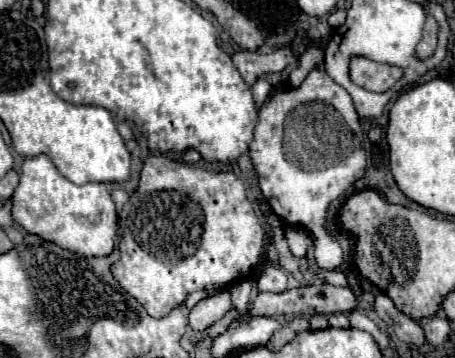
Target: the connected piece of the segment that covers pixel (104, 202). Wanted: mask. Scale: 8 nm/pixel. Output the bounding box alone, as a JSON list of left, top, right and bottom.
[12,154,118,256]

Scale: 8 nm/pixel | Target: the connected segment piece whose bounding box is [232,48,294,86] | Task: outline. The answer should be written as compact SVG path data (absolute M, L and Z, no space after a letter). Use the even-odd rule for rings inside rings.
M280 48L272 54L258 54L258 52L236 52L232 56L234 66L242 74L246 84L254 84L260 76L268 72L282 72L290 60L294 60L292 52L288 48Z

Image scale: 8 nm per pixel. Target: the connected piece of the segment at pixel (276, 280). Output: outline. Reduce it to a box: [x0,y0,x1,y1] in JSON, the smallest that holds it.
[258,262,286,294]

